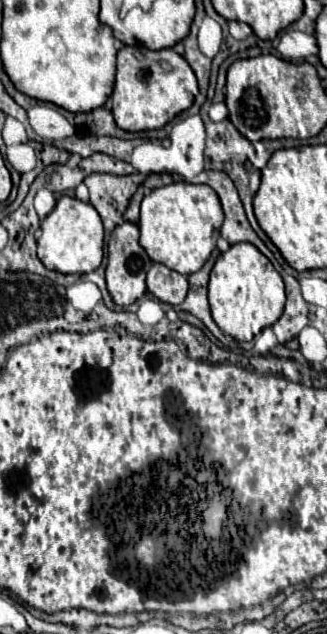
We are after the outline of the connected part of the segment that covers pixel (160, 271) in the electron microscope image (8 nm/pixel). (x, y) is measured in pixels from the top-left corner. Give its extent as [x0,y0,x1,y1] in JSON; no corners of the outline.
[146,263,188,305]

